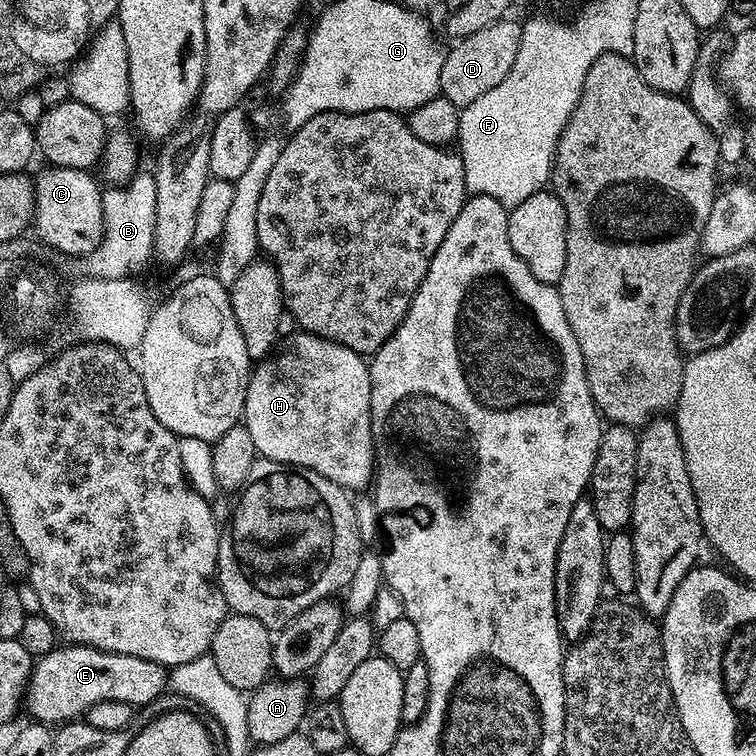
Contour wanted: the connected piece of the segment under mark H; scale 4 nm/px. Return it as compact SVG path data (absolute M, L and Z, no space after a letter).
M300 334L296 340L296 352L284 352L277 358L276 364L260 362L255 365L248 382L248 393L245 395L245 406L242 417L244 427L250 430L250 438L254 438L254 446L257 453L263 459L273 460L279 464L290 464L297 468L309 468L318 474L322 474L330 482L334 482L340 488L353 490L352 488L364 488L374 480L374 453L372 451L372 374L370 364L361 353L350 350L341 344L335 344L333 340L324 340L321 336L309 336Z

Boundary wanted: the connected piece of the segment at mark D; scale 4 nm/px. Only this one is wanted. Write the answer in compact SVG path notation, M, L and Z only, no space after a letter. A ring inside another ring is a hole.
M513 23L498 24L495 28L484 29L470 40L465 40L460 48L451 45L445 51L442 62L440 90L444 97L458 109L465 108L474 98L482 98L486 90L494 90L506 74L510 74L510 63L520 45L521 27Z

